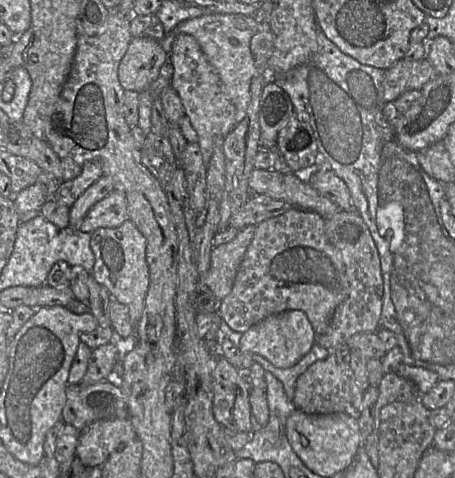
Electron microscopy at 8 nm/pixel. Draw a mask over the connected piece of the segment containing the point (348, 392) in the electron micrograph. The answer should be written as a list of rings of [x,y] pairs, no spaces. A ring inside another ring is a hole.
[[[329,353],[327,358],[314,362],[298,377],[292,402],[296,410],[307,414],[346,413],[358,420],[362,398],[363,391],[349,366],[334,353]]]

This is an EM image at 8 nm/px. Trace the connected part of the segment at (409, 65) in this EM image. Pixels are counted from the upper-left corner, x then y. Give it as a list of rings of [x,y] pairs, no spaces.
[[[425,57],[420,60],[401,59],[385,71],[382,82],[385,103],[396,100],[408,90],[421,90],[437,75],[432,64]]]

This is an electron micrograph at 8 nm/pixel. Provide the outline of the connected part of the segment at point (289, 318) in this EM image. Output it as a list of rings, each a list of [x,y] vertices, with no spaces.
[[[289,310],[268,316],[242,333],[239,350],[243,353],[258,354],[273,366],[290,368],[303,358],[316,342],[316,334],[305,313]]]

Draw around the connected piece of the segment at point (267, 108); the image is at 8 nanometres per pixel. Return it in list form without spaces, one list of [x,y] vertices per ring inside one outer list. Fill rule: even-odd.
[[[269,81],[262,92],[259,107],[260,147],[276,149],[279,131],[294,113],[293,103],[275,81]]]

